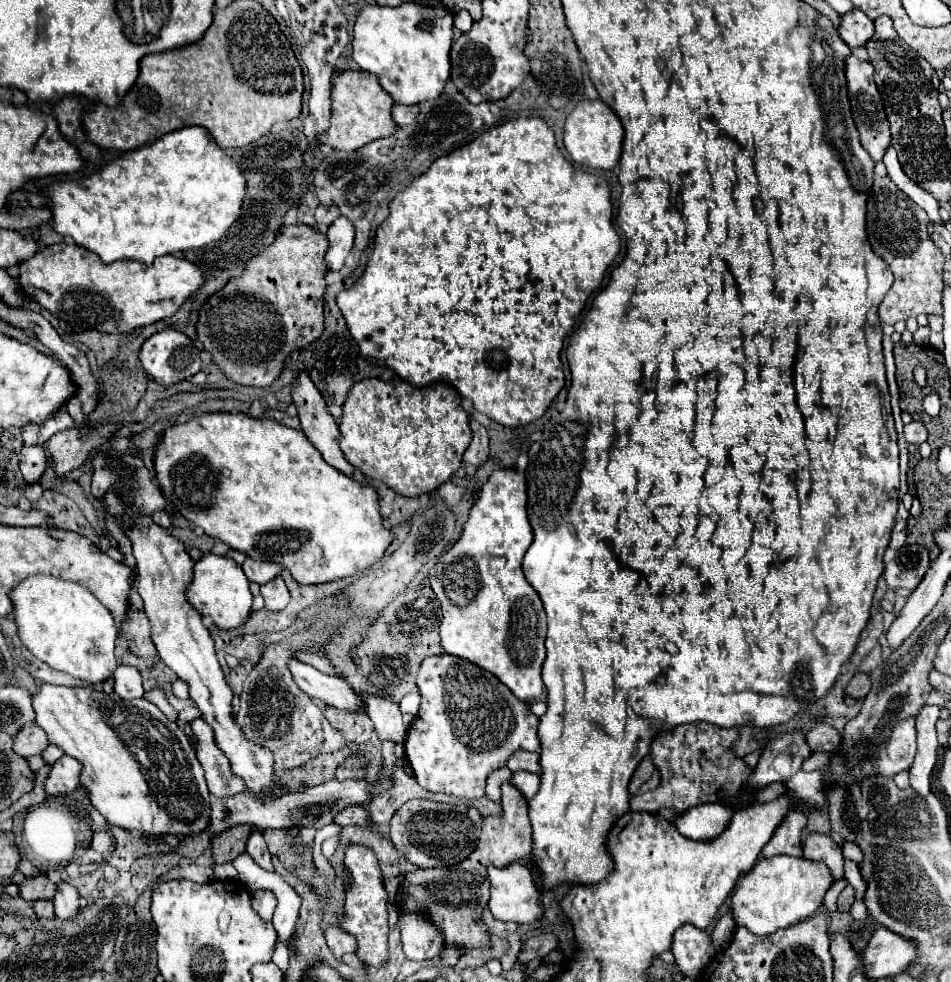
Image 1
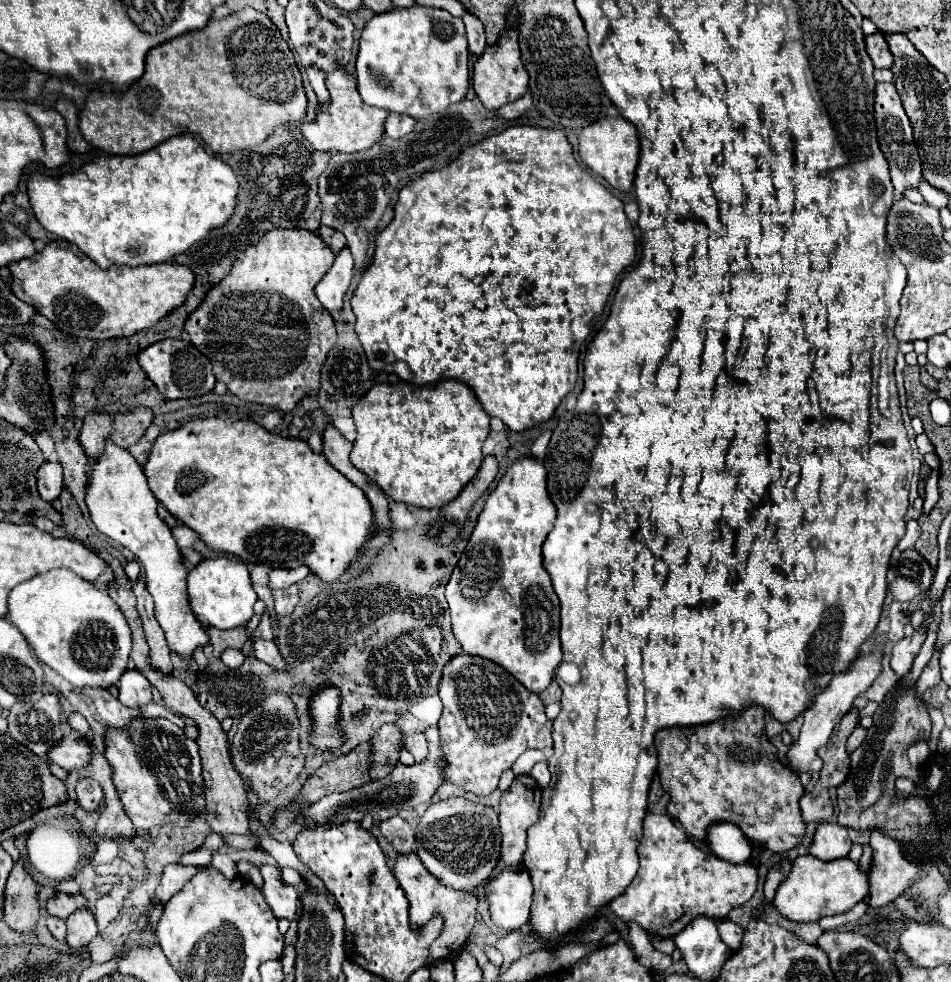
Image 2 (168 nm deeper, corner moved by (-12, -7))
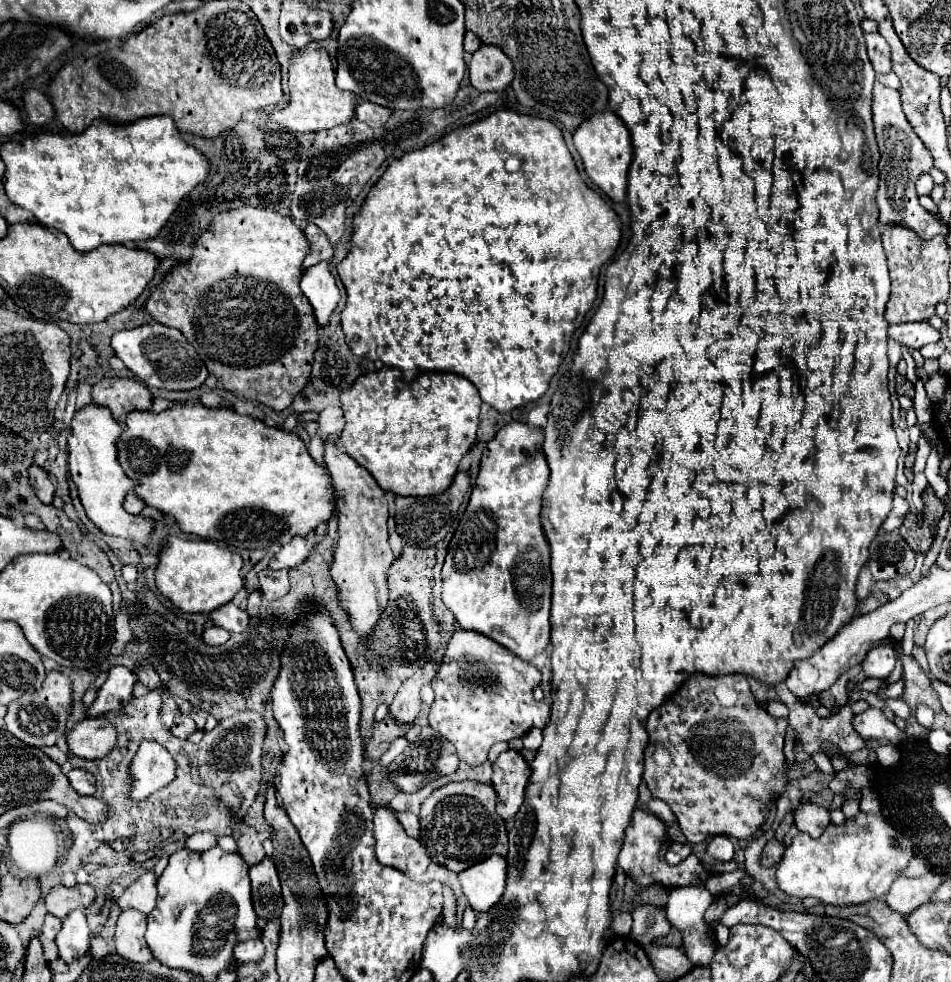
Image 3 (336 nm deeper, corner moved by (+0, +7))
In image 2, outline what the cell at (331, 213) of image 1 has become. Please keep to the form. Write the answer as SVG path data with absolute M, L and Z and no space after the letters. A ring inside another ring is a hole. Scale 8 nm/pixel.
M319 228L319 236L325 240L325 244L327 246L331 246L331 250L337 254L343 246L345 246L345 236L343 236L343 232L339 232L339 230L335 230L335 228Z

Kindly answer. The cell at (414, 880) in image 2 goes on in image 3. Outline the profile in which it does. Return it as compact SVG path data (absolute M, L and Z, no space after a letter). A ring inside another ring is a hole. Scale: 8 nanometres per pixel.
M377 806L373 822L375 822L375 840L377 840L377 860L381 864L395 866L397 870L405 872L415 882L429 882L429 880L449 882L453 886L455 896L457 898L461 896L461 886L459 886L457 874L451 872L451 870L447 870L445 866L439 866L415 838L407 836L405 830L403 830L403 826L401 826L401 822L395 818L395 812L389 806Z

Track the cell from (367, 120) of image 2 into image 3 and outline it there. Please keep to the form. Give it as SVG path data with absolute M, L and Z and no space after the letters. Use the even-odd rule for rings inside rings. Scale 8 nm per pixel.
M311 42L307 48L297 50L289 60L289 104L281 110L273 110L269 118L291 132L319 132L349 122L357 100L355 94L343 92L335 86L335 72L329 54L317 42Z

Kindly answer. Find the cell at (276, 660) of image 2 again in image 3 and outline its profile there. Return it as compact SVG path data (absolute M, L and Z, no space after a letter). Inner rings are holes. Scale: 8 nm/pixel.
M229 602L227 606L219 606L219 610L213 610L209 616L215 626L225 628L227 632L239 632L249 624L249 614L233 602Z

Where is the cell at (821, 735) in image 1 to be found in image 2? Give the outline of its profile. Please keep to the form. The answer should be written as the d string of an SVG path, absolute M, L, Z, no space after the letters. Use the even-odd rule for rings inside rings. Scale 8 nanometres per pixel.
M857 726L857 728L853 730L853 734L849 736L849 740L847 740L847 752L851 754L855 748L861 746L863 740L865 740L865 728L863 728L863 726Z

